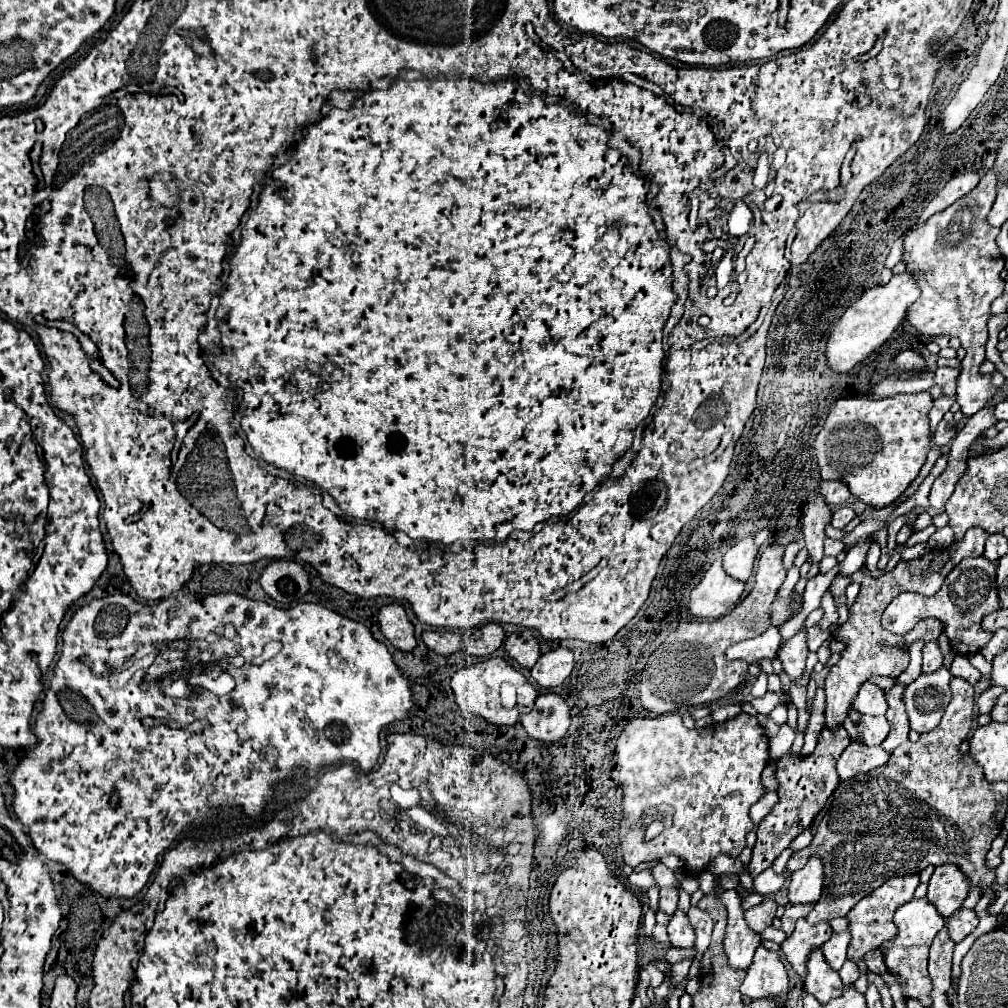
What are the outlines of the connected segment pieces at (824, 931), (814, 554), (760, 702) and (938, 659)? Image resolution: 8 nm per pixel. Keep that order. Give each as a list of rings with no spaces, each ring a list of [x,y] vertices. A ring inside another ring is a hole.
[[[800,918],[796,922],[796,930],[782,942],[782,952],[786,962],[794,968],[794,972],[802,980],[806,978],[806,962],[810,952],[814,948],[820,948],[830,936],[832,936],[832,930],[826,922],[812,926],[804,918]]]
[[[816,496],[812,502],[808,502],[802,510],[802,530],[804,530],[804,540],[808,548],[808,556],[812,564],[820,564],[824,550],[824,528],[830,524],[832,518],[832,508],[826,506],[822,496]]]
[[[767,691],[761,698],[755,698],[752,695],[746,696],[742,703],[750,703],[760,714],[769,715],[771,711],[778,705],[783,705],[789,701],[788,696],[780,692]]]
[[[932,640],[932,642],[926,642],[922,654],[924,654],[924,664],[922,664],[922,668],[924,668],[926,674],[936,672],[936,670],[942,666],[942,652],[940,652],[940,648],[938,648],[938,642],[934,642],[934,640]]]

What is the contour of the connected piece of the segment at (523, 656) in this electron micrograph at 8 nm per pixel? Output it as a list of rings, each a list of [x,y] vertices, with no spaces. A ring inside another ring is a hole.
[[[530,630],[512,632],[504,642],[504,650],[508,652],[510,658],[514,658],[520,666],[526,666],[526,668],[532,668],[540,658],[540,646],[534,640]]]

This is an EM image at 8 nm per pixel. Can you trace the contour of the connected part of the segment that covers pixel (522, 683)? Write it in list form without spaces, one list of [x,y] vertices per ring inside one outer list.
[[[490,658],[458,670],[452,676],[450,686],[454,692],[454,700],[462,712],[476,714],[496,726],[514,726],[520,714],[530,712],[538,696],[536,688],[528,684],[526,678],[516,668],[512,668],[504,658]]]

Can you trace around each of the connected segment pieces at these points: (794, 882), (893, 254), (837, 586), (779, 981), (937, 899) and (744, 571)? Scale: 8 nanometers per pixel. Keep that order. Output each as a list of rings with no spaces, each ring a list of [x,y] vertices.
[[[818,854],[810,856],[808,864],[794,872],[790,878],[788,898],[792,904],[806,904],[806,902],[818,902],[818,896],[822,894],[822,882],[824,882],[824,864],[818,858]]]
[[[903,236],[898,238],[898,240],[896,240],[896,242],[893,243],[890,253],[885,262],[886,267],[892,269],[901,260],[902,257],[901,247],[903,248]]]
[[[837,575],[830,586],[830,591],[833,595],[836,606],[846,604],[846,588],[852,584],[852,580],[848,576]]]
[[[758,946],[740,990],[750,998],[774,996],[774,1000],[784,1006],[788,998],[788,974],[780,956],[764,946]]]
[[[954,864],[936,866],[928,882],[926,898],[930,900],[930,904],[934,904],[934,908],[938,908],[938,914],[948,918],[962,906],[966,896],[968,896],[968,880],[960,872],[960,868],[954,868]]]
[[[748,536],[748,538],[740,540],[736,546],[732,546],[724,554],[726,572],[740,582],[748,582],[748,578],[752,574],[752,568],[754,568],[756,554],[758,554],[758,546],[754,544],[754,536]]]

